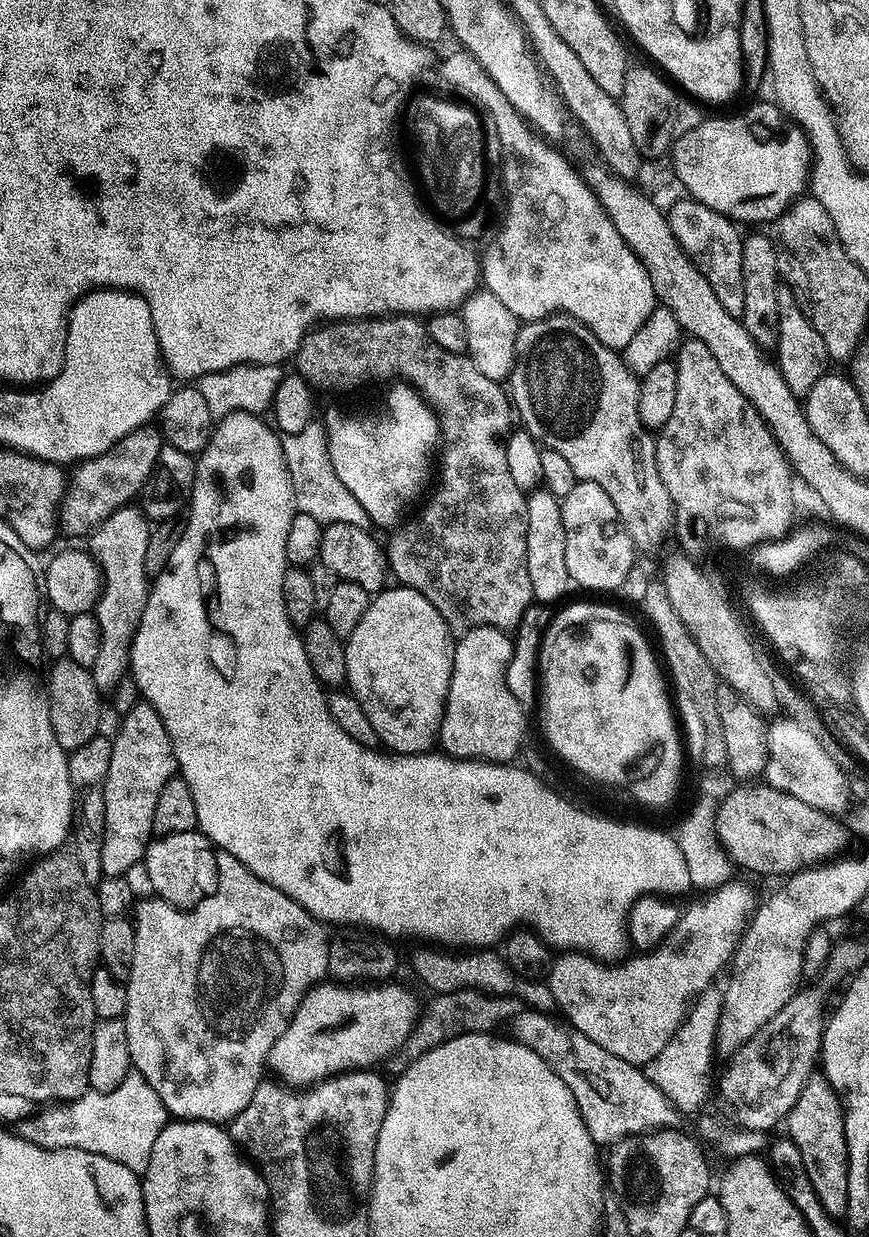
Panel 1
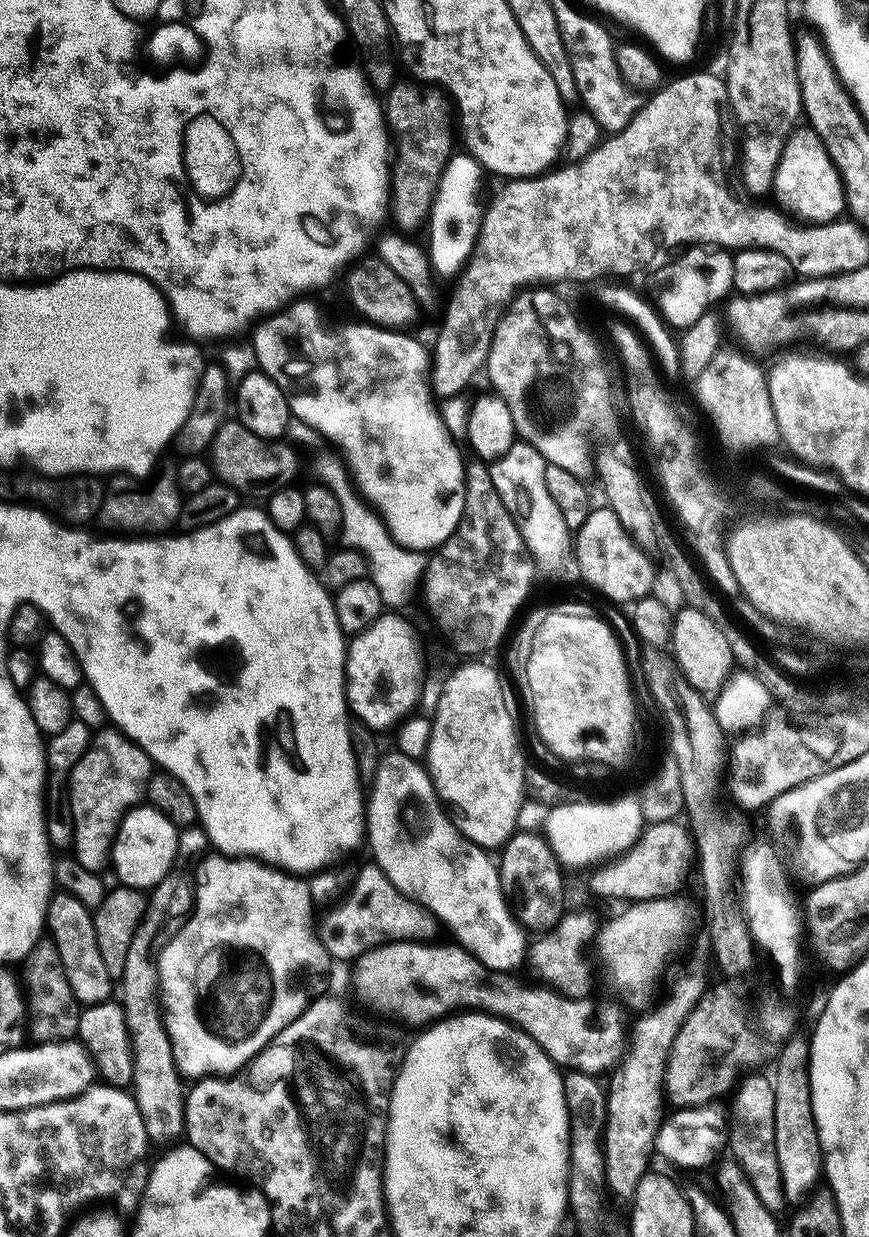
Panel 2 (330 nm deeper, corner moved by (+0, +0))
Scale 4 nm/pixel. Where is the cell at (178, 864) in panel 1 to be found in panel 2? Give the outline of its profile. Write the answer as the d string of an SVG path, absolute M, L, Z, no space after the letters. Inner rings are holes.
M137 806L129 810L120 819L120 828L116 831L116 837L112 843L112 858L110 861L111 871L116 873L121 885L126 888L139 888L141 890L151 890L157 884L161 884L168 879L173 871L172 863L177 863L178 857L176 847L178 846L178 829L175 824L166 818L157 808L151 806Z

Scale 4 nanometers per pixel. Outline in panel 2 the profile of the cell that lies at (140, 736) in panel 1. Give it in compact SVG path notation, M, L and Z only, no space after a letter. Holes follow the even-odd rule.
M105 726L93 735L66 781L68 808L72 811L70 852L78 862L82 862L82 866L86 866L86 870L101 873L109 867L120 819L145 799L153 771L154 765L146 750L139 748L115 727Z

